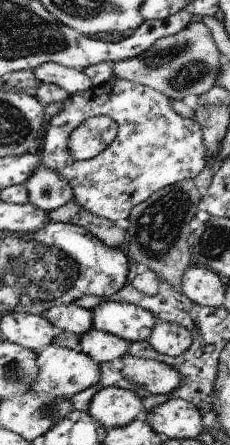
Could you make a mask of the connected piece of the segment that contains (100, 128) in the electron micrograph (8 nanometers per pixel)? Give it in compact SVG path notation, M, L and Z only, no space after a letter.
M109 116L86 119L69 136L68 148L76 160L95 158L111 142L117 140L118 123Z

